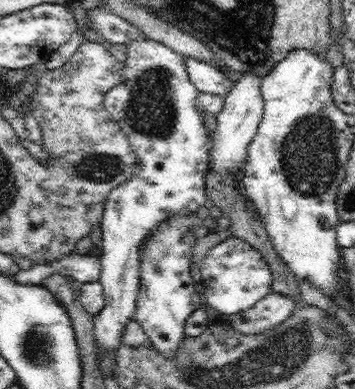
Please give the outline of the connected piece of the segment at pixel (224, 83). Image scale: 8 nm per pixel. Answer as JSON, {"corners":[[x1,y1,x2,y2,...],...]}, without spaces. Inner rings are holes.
{"corners":[[183,56,186,71,189,73,193,86,201,93,219,95,221,98,229,96,234,82,220,72,220,65,206,63,201,60]]}

